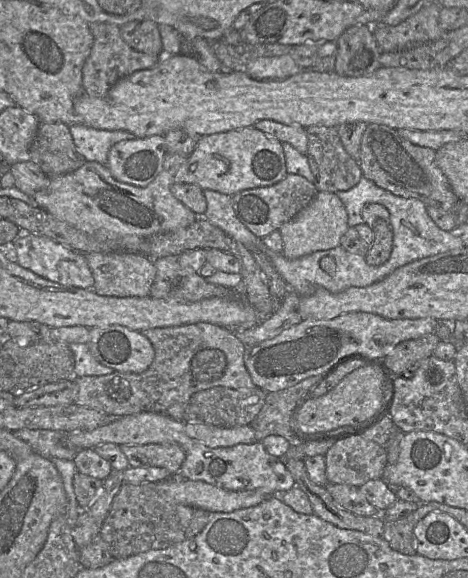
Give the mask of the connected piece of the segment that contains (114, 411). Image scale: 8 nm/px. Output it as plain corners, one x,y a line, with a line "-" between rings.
199,322
182,326
141,331
151,342
155,356
150,367
140,374
113,372
103,376
74,378
78,388
76,403
117,419
152,412
183,421
190,398
214,387
235,390
256,388
244,364
246,346
231,329

